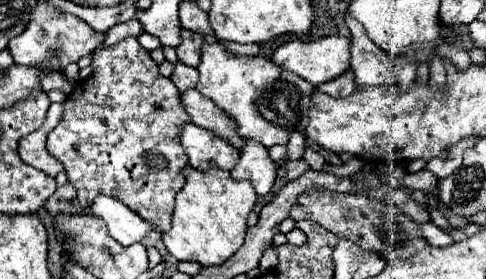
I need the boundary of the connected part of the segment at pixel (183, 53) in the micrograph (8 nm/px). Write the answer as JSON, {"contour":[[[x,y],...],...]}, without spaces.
{"contour":[[[182,29],[180,37],[182,37],[182,43],[180,43],[180,47],[176,49],[178,59],[180,59],[184,65],[198,67],[200,47],[202,47],[202,43],[204,43],[204,37],[198,35],[198,33],[194,33],[194,31],[188,31],[188,29]]]}

